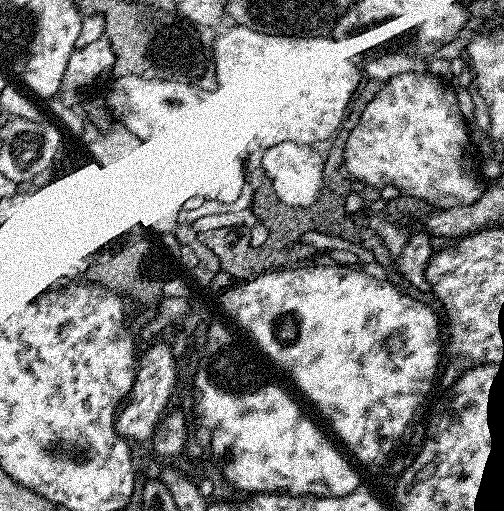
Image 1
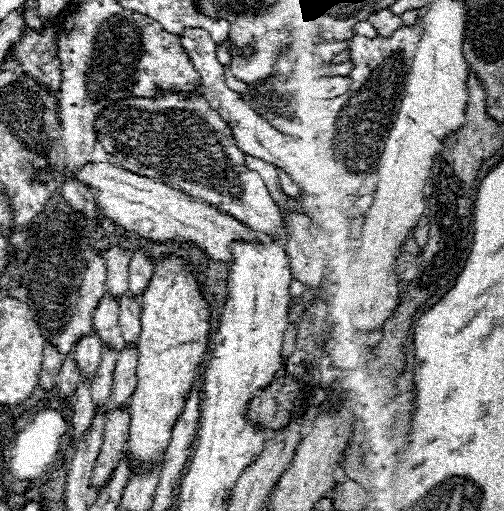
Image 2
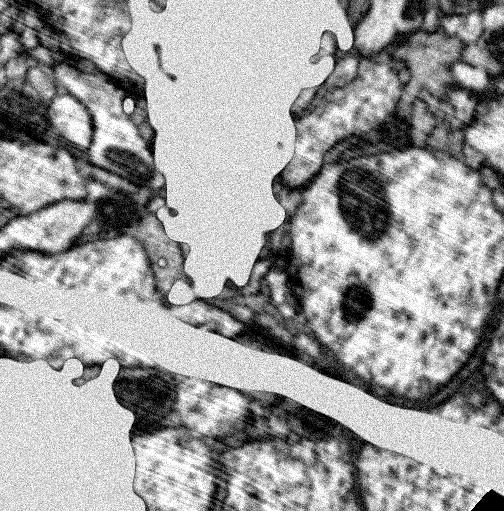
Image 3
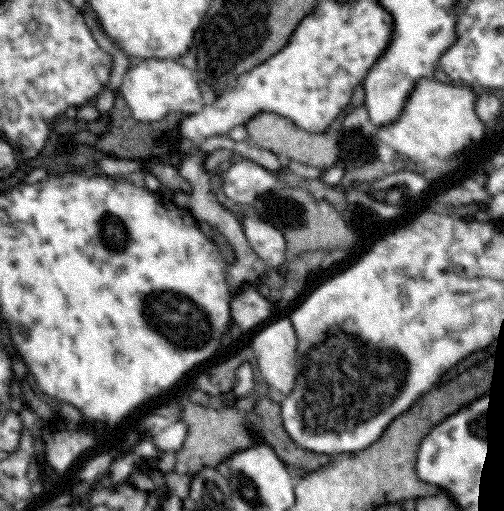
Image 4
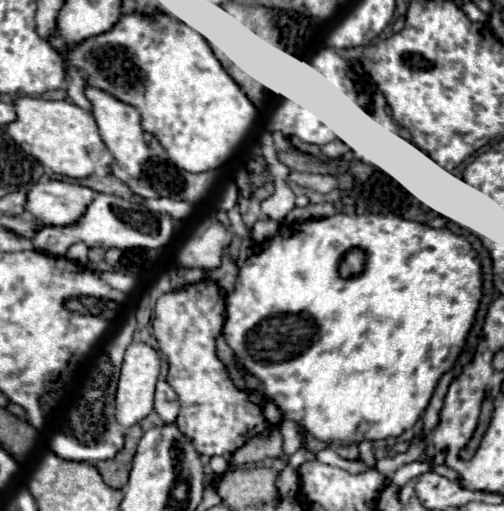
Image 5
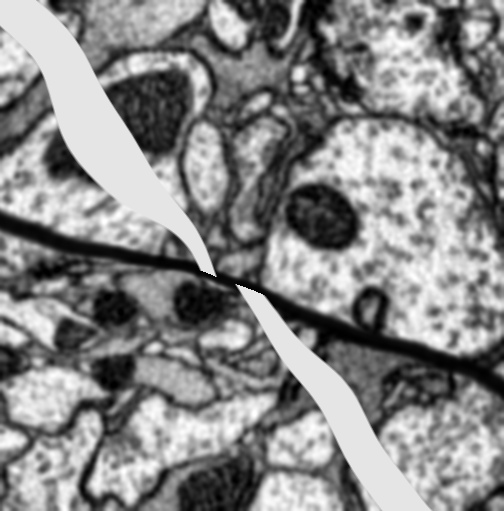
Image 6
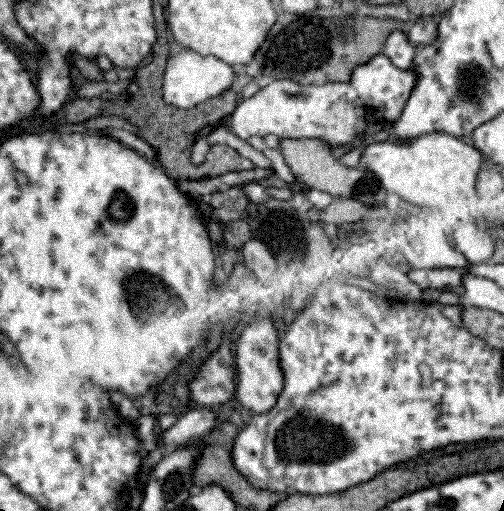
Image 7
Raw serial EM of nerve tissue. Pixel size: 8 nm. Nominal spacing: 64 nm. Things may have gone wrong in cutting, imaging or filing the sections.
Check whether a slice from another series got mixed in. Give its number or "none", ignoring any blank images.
2

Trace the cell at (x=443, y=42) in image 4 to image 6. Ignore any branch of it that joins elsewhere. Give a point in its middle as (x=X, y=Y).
(x=42, y=509)

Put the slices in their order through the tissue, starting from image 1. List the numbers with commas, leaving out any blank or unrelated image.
1, 7, 6, 4, 3, 5

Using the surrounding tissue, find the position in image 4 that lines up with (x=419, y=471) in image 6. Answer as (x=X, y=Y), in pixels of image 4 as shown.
(x=61, y=38)

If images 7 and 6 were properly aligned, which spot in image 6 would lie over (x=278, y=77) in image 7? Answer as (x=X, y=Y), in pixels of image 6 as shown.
(x=219, y=463)

